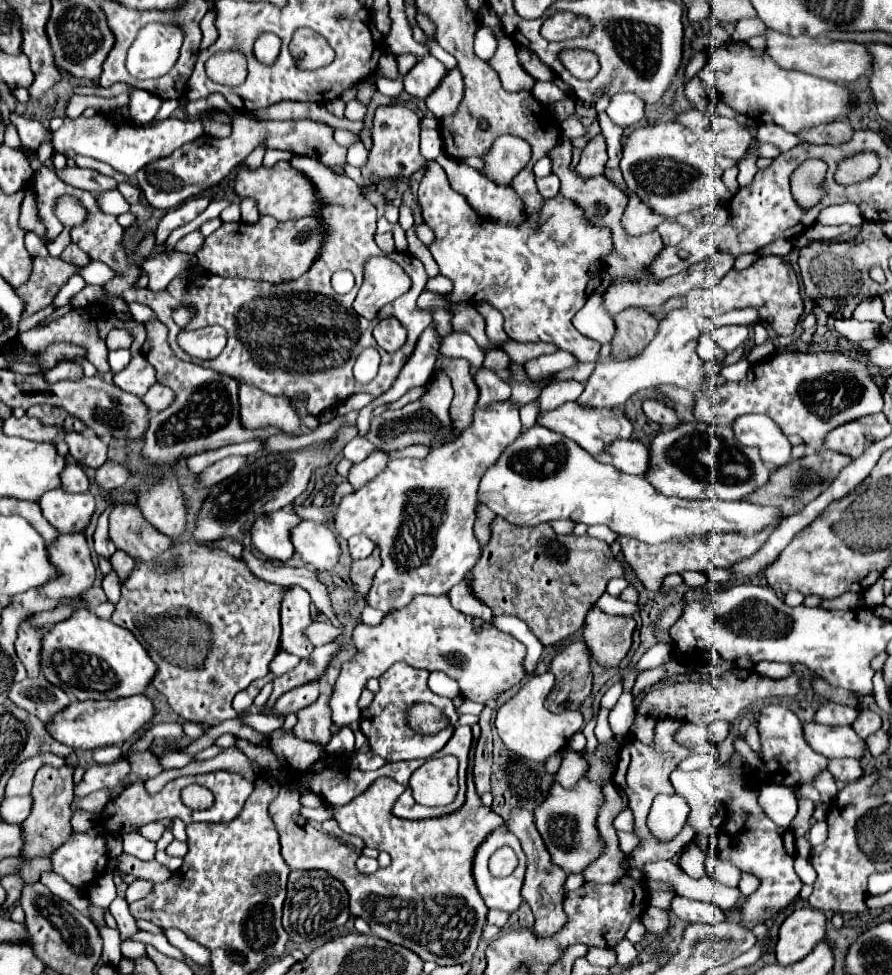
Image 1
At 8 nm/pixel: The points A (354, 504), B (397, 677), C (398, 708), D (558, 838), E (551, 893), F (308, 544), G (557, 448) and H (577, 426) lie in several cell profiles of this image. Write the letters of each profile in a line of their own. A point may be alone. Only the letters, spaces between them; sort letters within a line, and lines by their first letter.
A
B C
D
E
F
G
H

